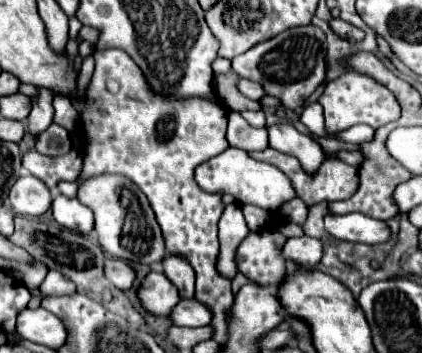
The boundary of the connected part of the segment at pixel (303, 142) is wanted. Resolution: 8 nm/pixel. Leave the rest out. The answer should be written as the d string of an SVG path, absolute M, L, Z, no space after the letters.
M289 123L269 125L267 133L269 133L269 147L297 157L303 169L309 173L315 173L321 165L321 159L325 159L321 147L317 147L317 143L313 143L311 137L299 133Z

